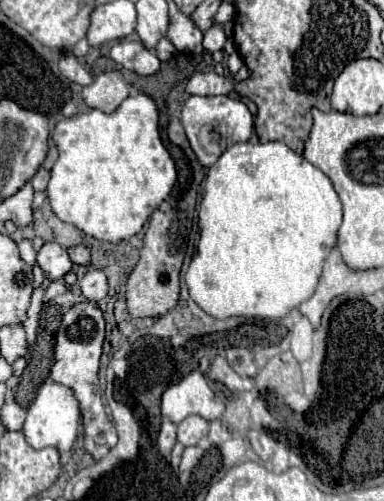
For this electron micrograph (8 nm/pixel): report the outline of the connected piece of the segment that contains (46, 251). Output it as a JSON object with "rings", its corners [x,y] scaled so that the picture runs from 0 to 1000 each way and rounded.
{"rings":[[[115,485],[115,493],[104,497],[104,509],[99,509],[99,529],[109,533],[115,549],[130,553],[130,557],[156,557],[167,553],[182,537],[188,537],[188,521],[177,513],[177,501],[172,493],[161,493],[156,485]]]}

